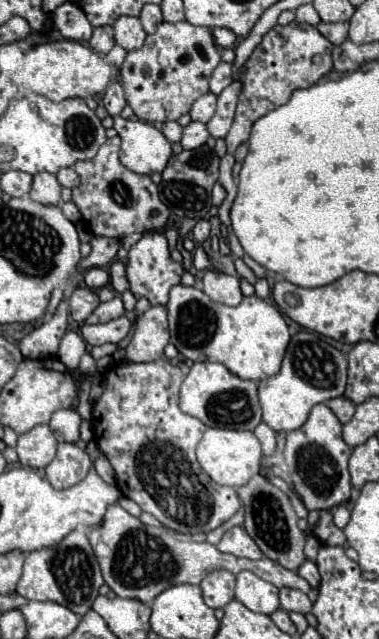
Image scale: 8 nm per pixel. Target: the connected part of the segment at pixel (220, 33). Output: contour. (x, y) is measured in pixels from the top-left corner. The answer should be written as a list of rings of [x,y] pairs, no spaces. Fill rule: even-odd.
[[[214,28],[212,34],[214,34],[216,44],[220,48],[232,48],[234,42],[236,42],[236,34],[232,30],[228,30],[228,28]]]

